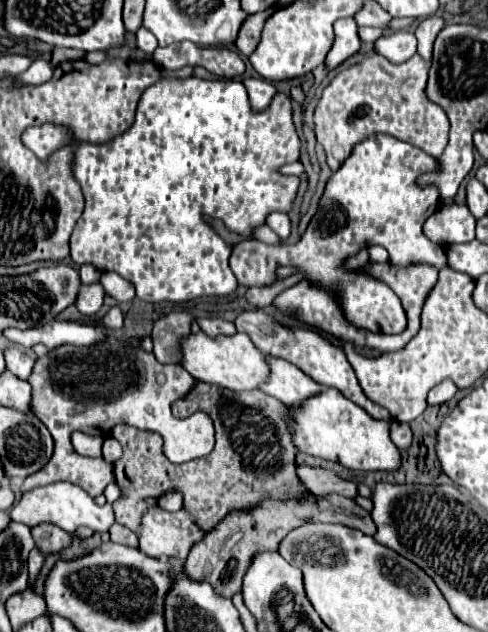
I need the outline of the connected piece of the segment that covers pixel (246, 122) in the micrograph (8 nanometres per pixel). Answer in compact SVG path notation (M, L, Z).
M193 76L187 80L159 80L155 86L149 86L143 92L139 106L137 106L135 122L131 124L131 128L125 130L123 134L115 136L113 140L105 142L105 144L81 142L71 134L71 130L67 126L53 124L53 122L45 122L45 124L27 128L21 136L21 140L39 160L49 160L57 150L61 150L61 146L71 146L71 144L75 146L75 152L71 158L71 170L73 170L73 178L81 186L81 192L85 198L85 210L83 210L81 218L77 220L75 230L71 234L71 258L77 266L93 264L101 272L111 270L111 272L121 274L123 278L133 282L139 300L153 302L153 304L157 304L157 302L187 302L187 300L195 300L195 298L203 298L203 296L229 296L229 294L233 294L239 286L233 282L233 272L229 268L229 256L233 252L233 246L227 244L205 218L221 218L229 232L241 234L243 238L253 238L255 228L263 226L267 222L269 214L273 214L273 212L289 214L291 212L293 202L297 198L297 190L299 190L299 176L283 176L279 172L279 168L285 162L295 162L301 156L301 140L299 140L297 128L293 124L291 96L285 92L277 92L265 110L253 110L245 84L241 80L233 80L233 78L231 80L225 80L225 78L205 80L205 78Z

